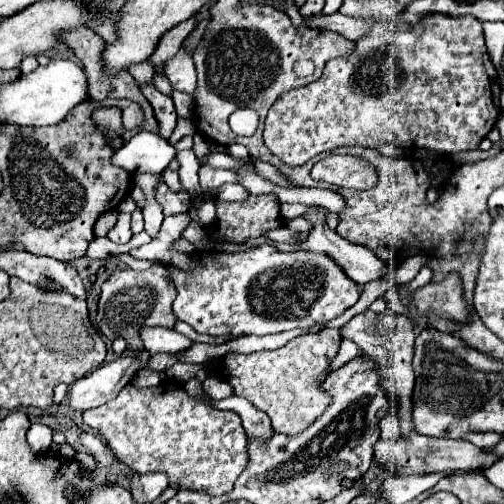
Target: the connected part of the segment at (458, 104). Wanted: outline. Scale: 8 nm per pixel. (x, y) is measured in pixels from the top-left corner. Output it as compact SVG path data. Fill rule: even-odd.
M433 14L415 26L383 26L373 24L373 30L357 42L351 58L337 58L325 66L323 76L299 90L283 93L269 108L263 140L265 146L283 162L299 166L309 158L339 148L339 146L369 146L395 144L403 148L425 148L441 154L473 150L495 128L499 110L501 84L495 66L487 56L481 22L471 16L451 18Z

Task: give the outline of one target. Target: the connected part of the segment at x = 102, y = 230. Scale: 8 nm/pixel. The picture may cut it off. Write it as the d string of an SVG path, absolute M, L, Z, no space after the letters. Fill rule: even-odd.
M117 210L103 213L94 226L95 237L106 237L108 232L114 227L118 216Z

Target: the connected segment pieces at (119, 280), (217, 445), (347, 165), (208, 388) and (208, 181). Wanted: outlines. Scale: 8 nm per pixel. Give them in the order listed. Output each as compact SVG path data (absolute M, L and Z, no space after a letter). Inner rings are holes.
M153 264L149 270L141 270L141 272L117 270L101 286L101 300L99 300L99 312L97 312L95 326L109 340L123 336L127 340L129 350L143 354L145 348L139 338L139 328L141 326L173 328L173 324L175 324L175 316L171 310L173 300L175 300L175 286L173 286L171 274L165 266Z
M175 380L151 388L129 384L111 402L85 410L83 422L103 436L123 464L139 474L163 472L169 476L169 486L177 484L179 490L191 488L209 496L229 494L249 462L239 414L217 410L205 400L189 396L185 386Z
M337 154L327 156L319 160L313 166L313 178L325 180L335 186L343 188L355 188L355 190L367 190L375 186L379 174L375 166L371 166L365 158L349 156L349 154Z
M209 376L205 382L203 382L203 390L213 398L213 400L223 400L223 398L229 398L233 396L233 388L221 378L221 376Z
M209 166L199 168L199 182L203 192L213 192L215 188L227 184L227 182L239 182L239 174L231 170L213 170Z

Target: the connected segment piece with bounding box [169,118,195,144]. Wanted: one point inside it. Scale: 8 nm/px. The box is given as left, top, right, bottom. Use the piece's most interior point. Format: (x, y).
(184, 126)

